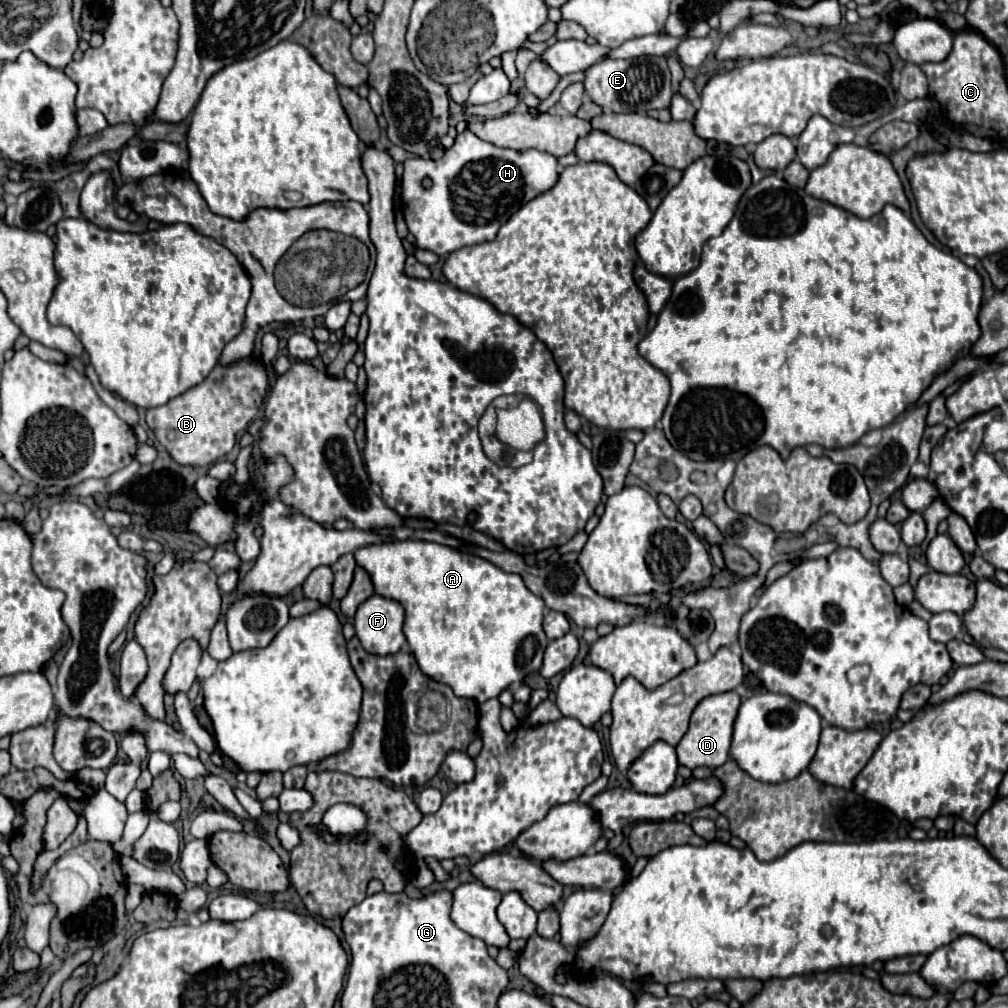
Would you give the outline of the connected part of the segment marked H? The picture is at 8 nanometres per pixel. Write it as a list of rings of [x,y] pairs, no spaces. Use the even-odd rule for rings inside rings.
[[[471,131],[457,135],[455,145],[443,153],[441,159],[431,161],[423,157],[411,157],[403,163],[403,181],[401,181],[401,201],[403,201],[403,217],[411,235],[415,235],[417,247],[427,249],[437,255],[449,255],[461,247],[493,241],[499,227],[519,209],[523,203],[535,199],[537,195],[549,191],[557,179],[557,159],[549,153],[527,149],[527,151],[513,151],[513,149],[499,149],[487,141],[481,141]],[[431,177],[433,187],[423,189],[421,179]]]

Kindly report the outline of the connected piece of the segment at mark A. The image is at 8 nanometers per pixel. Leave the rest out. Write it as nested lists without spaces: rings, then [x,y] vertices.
[[[413,539],[369,545],[355,551],[355,561],[371,575],[375,593],[397,599],[405,607],[403,633],[421,671],[449,685],[457,697],[485,703],[491,697],[499,697],[513,681],[523,681],[541,669],[547,647],[547,637],[541,627],[545,603],[525,587],[521,577],[505,573],[481,557],[459,553],[439,543]]]

